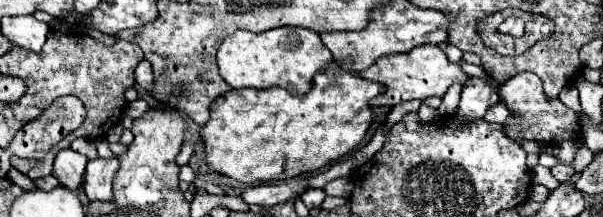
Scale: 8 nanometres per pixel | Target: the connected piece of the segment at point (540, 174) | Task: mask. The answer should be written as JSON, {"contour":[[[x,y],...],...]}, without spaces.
{"contour":[[[536,166],[534,170],[531,170],[531,178],[533,184],[542,184],[542,186],[548,188],[549,191],[553,191],[560,185],[560,182],[552,178],[550,169],[544,168],[544,166]]]}

